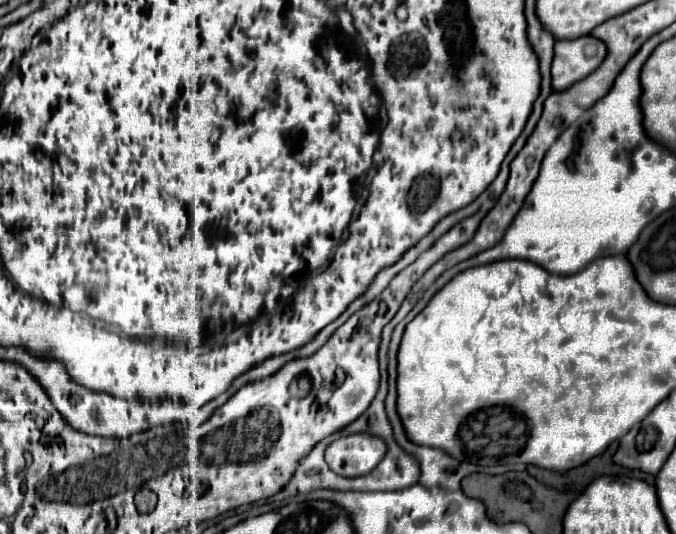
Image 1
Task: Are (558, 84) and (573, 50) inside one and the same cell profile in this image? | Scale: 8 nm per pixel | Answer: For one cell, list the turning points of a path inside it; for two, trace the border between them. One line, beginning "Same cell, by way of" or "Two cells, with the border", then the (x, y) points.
Same cell, by way of (561, 81)

